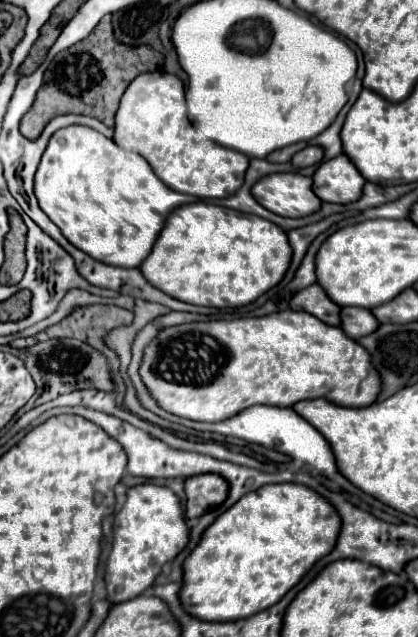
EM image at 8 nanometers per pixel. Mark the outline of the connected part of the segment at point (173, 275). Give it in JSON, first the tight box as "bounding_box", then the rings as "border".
{"bounding_box":[140,203,292,307],"border":[[[190,203],[174,209],[140,271],[148,283],[184,303],[204,307],[240,307],[278,285],[292,259],[286,233],[254,215],[212,203]]]}

